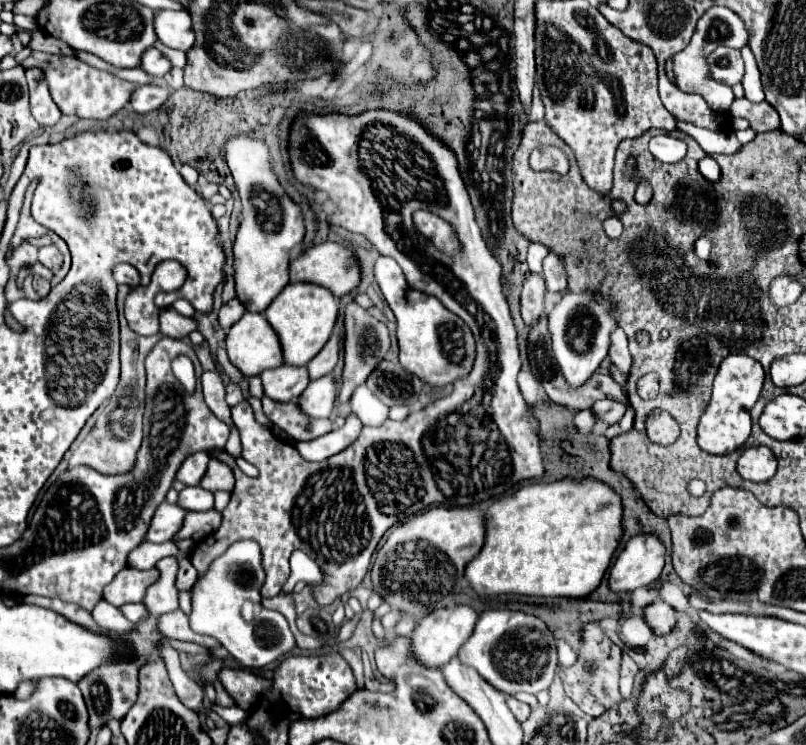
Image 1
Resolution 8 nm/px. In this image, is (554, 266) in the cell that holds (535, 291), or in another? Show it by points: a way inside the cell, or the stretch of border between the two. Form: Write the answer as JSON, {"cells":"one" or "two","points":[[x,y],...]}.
{"cells":"two","points":[[543,275],[546,282],[546,293],[548,300],[545,303],[545,312],[543,313],[543,316]]}

